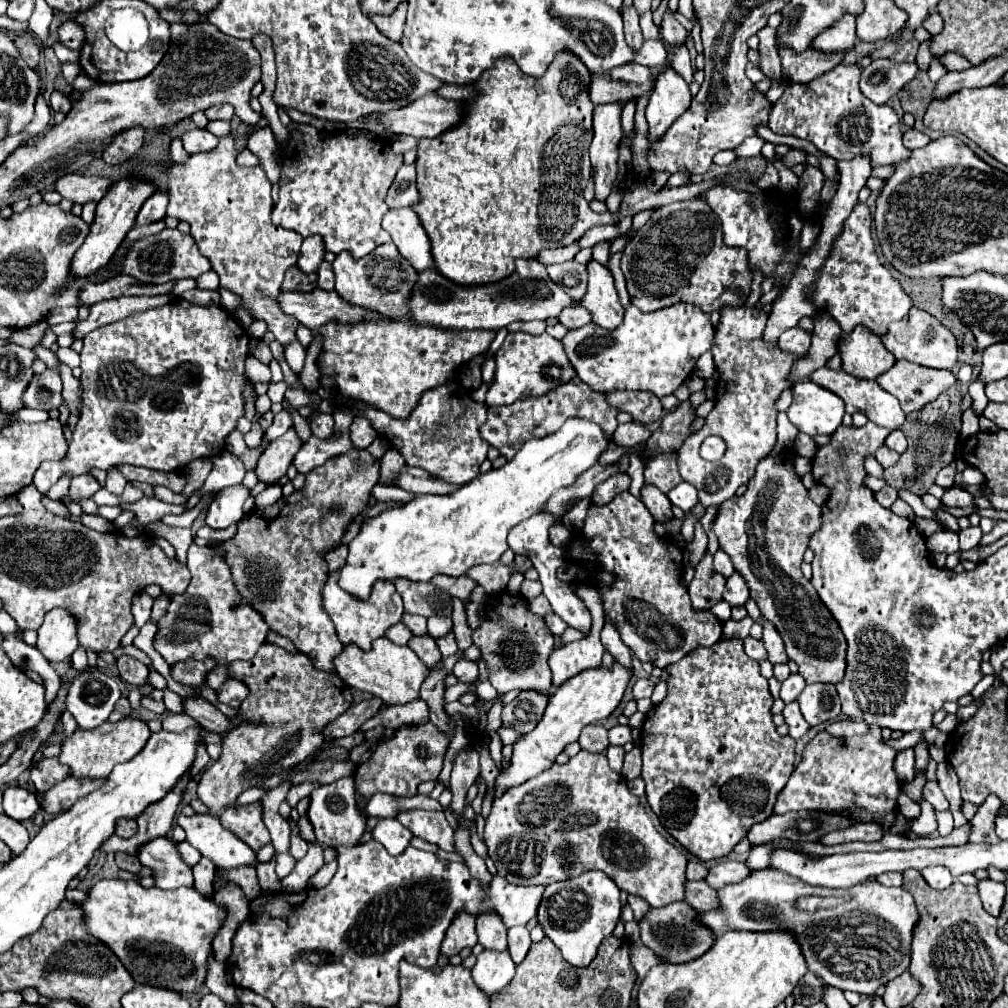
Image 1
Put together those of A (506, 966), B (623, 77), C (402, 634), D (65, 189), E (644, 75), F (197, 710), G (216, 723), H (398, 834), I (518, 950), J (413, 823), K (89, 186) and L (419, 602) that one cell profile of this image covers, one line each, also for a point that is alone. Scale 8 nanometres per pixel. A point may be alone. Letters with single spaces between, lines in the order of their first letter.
A
B E
C
D K
F G
H
I
J
L

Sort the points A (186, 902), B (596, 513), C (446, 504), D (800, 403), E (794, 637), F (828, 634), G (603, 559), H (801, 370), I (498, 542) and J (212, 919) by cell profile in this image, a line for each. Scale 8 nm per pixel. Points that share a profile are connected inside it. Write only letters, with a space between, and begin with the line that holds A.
A J
B G
C I
D
E F
H

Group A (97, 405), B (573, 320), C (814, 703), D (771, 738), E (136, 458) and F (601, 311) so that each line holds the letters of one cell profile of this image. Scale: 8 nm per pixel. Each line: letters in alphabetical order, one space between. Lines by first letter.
A E
B
C
D
F

